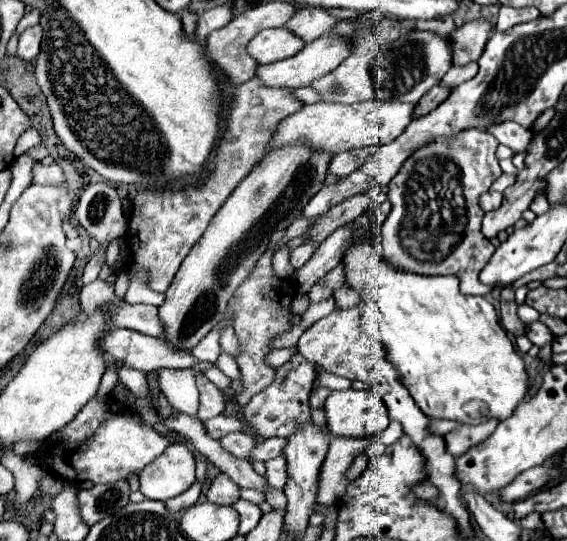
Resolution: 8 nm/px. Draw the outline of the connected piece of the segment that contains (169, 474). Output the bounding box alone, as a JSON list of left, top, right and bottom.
[140,444,196,500]

